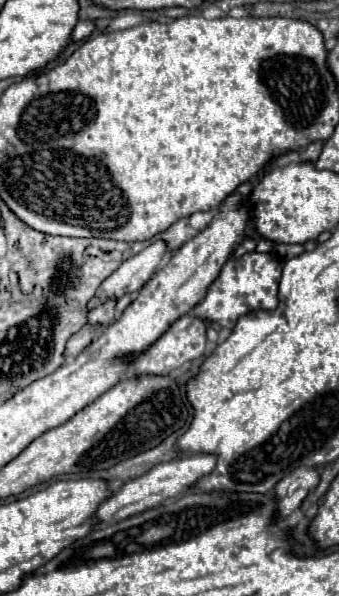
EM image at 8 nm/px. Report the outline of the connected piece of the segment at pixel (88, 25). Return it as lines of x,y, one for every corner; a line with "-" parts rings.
81,20
81,22
75,26
75,30
73,30
73,42
91,36
93,30
95,30
95,22
93,22
93,20

